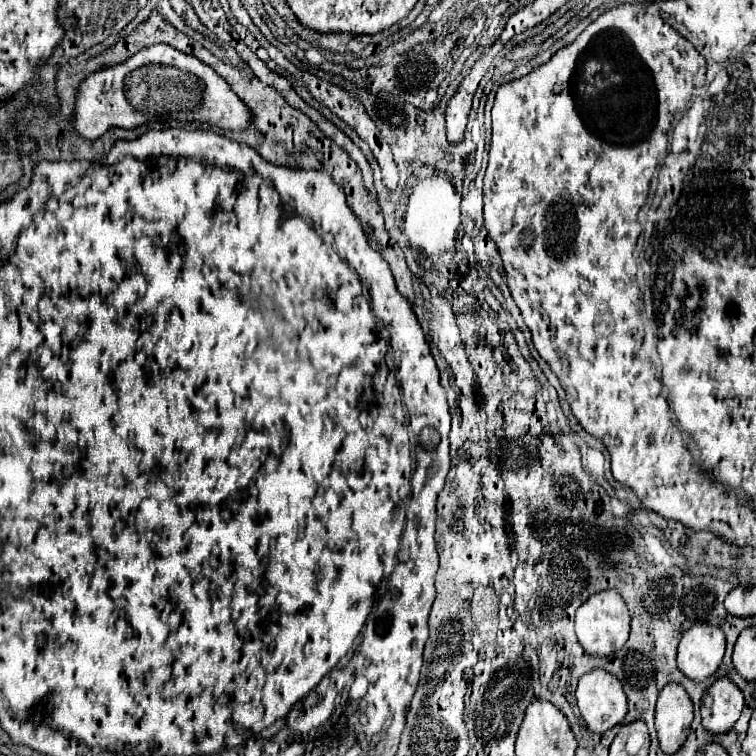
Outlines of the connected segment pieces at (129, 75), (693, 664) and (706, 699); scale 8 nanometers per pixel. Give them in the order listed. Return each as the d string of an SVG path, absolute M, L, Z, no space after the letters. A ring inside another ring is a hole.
M169 45L145 47L123 63L89 73L75 91L71 125L79 139L97 141L111 127L135 129L153 121L167 121L173 127L177 123L181 127L209 125L227 131L247 131L251 113L211 67ZM119 89L127 89L129 97L119 99Z
M705 623L693 625L683 633L679 641L677 667L687 679L701 683L715 675L723 661L723 653L725 635L719 627L711 627Z
M727 677L717 679L701 699L701 717L705 731L723 735L731 731L743 711L743 693Z

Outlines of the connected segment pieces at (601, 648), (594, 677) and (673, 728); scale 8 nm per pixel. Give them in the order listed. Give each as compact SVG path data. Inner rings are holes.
M601 591L601 593L591 595L577 611L575 633L577 633L579 645L589 655L609 657L611 653L619 651L629 637L629 611L627 611L623 599L615 591Z
M595 669L583 675L575 697L585 725L593 733L605 733L615 725L621 725L627 715L627 697L621 681L607 671Z
M669 683L661 689L655 709L655 731L665 753L673 755L687 741L693 721L693 703L683 685Z

